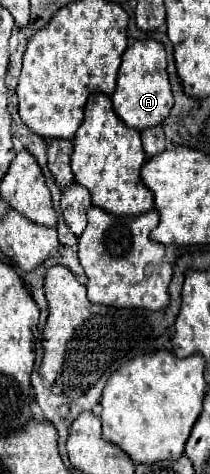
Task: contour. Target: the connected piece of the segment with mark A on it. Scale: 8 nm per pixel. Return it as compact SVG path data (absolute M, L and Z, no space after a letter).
M139 40L127 48L119 68L117 88L111 100L113 100L115 114L125 122L125 126L131 126L141 132L145 128L163 124L163 120L169 116L169 110L173 106L173 94L167 76L167 58L165 58L163 44L159 44L157 40Z

